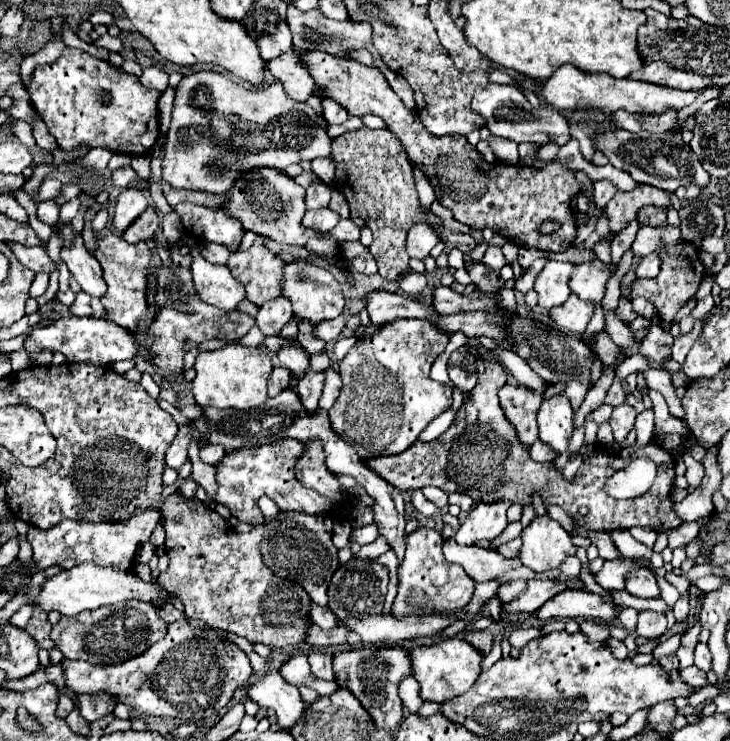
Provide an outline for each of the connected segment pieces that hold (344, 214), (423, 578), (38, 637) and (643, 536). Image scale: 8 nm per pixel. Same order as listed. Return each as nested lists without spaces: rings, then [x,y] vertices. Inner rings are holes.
[[[332,189],[331,200],[328,208],[336,212],[342,218],[349,218],[350,216],[350,209],[345,197],[336,189]]]
[[[422,526],[406,536],[406,556],[398,570],[398,576],[400,576],[398,594],[392,604],[394,616],[402,616],[402,614],[430,616],[436,612],[454,612],[470,602],[476,584],[464,572],[464,568],[456,568],[454,564],[448,564],[444,560],[440,532]]]
[[[34,608],[34,612],[32,612],[32,618],[28,620],[28,624],[26,624],[26,632],[36,640],[36,644],[38,644],[38,648],[46,648],[46,650],[50,650],[50,648],[54,648],[54,642],[50,640],[50,622],[48,622],[48,618],[46,618],[46,612],[42,612],[40,608]]]
[[[632,528],[632,530],[630,530],[630,534],[632,534],[638,542],[642,542],[644,546],[648,546],[648,548],[652,548],[652,546],[654,546],[656,536],[658,536],[652,528]]]

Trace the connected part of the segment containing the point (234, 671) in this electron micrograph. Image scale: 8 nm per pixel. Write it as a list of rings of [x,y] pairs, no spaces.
[[[184,618],[168,626],[168,634],[154,642],[144,654],[122,664],[96,666],[84,660],[62,658],[66,688],[76,694],[110,692],[138,714],[168,716],[182,722],[200,722],[222,710],[232,692],[244,686],[252,674],[250,660],[236,644],[226,642],[218,632],[202,632],[192,628]]]

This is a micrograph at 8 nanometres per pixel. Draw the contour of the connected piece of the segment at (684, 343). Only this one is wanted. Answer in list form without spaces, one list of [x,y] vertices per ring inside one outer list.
[[[696,320],[694,330],[692,330],[690,334],[686,334],[684,338],[676,338],[676,340],[674,340],[674,344],[672,344],[672,358],[674,358],[680,366],[684,364],[684,358],[686,358],[688,350],[692,348],[694,340],[700,336],[700,332],[702,332],[702,324],[704,324],[704,320]]]

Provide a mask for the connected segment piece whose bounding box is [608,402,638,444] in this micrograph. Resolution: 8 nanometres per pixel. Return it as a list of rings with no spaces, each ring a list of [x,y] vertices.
[[[620,404],[614,408],[612,416],[610,416],[610,426],[612,426],[612,432],[614,432],[614,442],[620,444],[624,442],[624,438],[628,436],[628,432],[634,428],[634,420],[636,420],[636,410],[630,406],[630,404]]]

